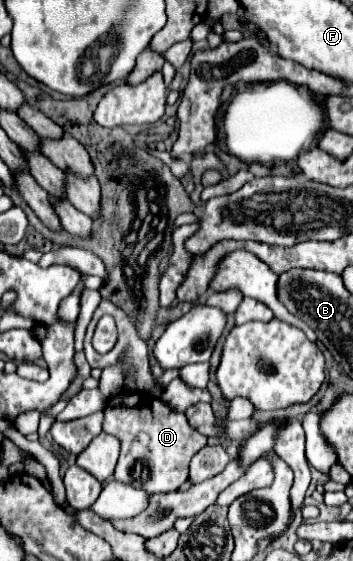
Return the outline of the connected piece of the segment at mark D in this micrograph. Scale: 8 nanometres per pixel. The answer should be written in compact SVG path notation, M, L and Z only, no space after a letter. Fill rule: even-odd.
M128 392L108 400L104 410L104 432L122 442L122 452L114 472L116 480L144 488L148 494L174 492L188 480L188 466L192 456L202 450L208 438L196 432L184 414L170 410L158 398L140 392Z

